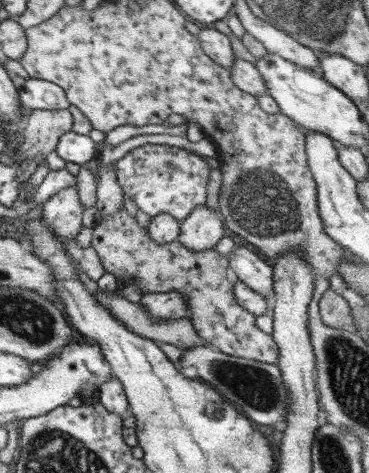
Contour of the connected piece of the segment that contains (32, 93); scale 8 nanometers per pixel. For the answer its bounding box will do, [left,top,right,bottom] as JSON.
[17,78,70,115]

